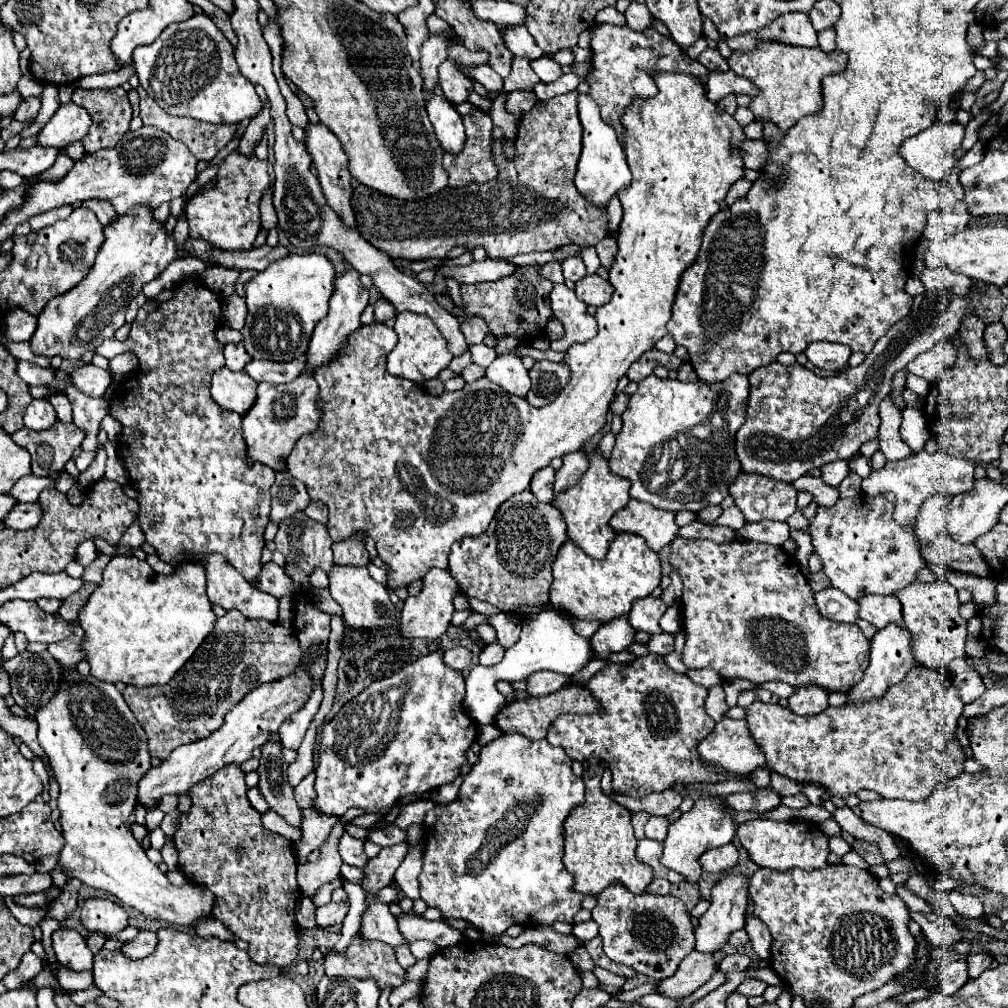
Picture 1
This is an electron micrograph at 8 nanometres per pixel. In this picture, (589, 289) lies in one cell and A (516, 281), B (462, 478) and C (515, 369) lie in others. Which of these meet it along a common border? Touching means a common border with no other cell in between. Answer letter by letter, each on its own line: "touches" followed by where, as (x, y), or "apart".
A: apart
B: touches (611, 295)
C: apart

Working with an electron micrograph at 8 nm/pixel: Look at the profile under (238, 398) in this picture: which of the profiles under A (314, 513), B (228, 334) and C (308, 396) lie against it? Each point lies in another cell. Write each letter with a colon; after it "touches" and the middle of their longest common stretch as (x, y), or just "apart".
A: apart
B: apart
C: touches (255, 399)

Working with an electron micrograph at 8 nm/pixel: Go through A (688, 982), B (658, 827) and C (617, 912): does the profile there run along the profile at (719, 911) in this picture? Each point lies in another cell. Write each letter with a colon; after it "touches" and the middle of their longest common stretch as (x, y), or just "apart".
A: touches (702, 952)
B: apart
C: touches (694, 939)

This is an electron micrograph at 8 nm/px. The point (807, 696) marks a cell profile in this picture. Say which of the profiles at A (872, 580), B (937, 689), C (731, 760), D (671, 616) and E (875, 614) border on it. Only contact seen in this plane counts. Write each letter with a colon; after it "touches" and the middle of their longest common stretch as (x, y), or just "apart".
A: apart
B: touches (806, 716)
C: apart
D: apart
E: apart

